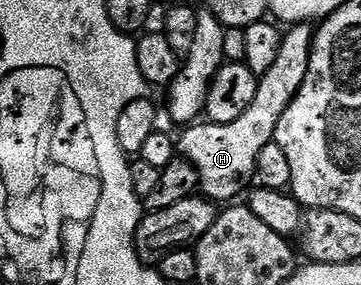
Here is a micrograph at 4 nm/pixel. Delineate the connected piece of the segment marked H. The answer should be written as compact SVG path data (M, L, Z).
M293 24L284 31L275 65L260 75L255 100L251 100L251 108L247 108L239 120L231 120L231 124L205 120L200 124L186 125L182 129L185 131L181 138L179 134L179 154L187 159L195 172L199 172L199 190L204 197L217 204L229 204L248 182L254 181L255 160L259 160L259 152L263 152L263 148L267 148L267 144L276 139L279 120L283 112L287 112L291 100L307 76L314 33L314 27L309 24Z

